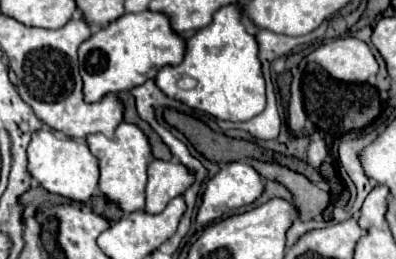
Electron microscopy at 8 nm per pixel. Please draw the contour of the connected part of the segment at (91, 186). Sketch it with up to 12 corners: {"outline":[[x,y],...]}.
{"outline":[[33,132],[29,174],[49,192],[85,202],[99,162],[85,140]]}

